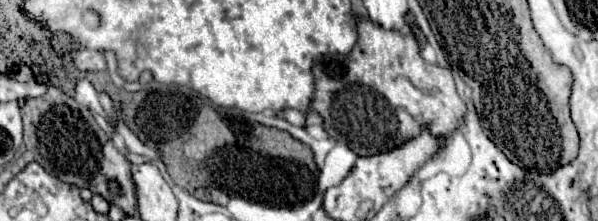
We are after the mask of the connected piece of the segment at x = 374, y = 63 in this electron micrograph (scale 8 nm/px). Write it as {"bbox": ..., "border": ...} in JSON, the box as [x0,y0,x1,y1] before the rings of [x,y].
{"bbox":[309,16,467,156],"border":[[[357,16],[357,34],[359,34],[357,44],[355,44],[355,48],[353,48],[347,56],[339,56],[339,58],[323,58],[323,56],[321,56],[321,58],[317,58],[317,60],[313,62],[315,90],[313,90],[313,98],[311,98],[311,104],[309,104],[309,106],[311,106],[311,110],[315,110],[315,112],[321,114],[325,132],[327,132],[333,140],[347,144],[347,146],[349,146],[355,154],[359,154],[359,156],[367,156],[367,154],[371,154],[371,152],[385,152],[387,148],[395,148],[395,144],[401,144],[403,140],[407,140],[407,138],[411,138],[411,136],[417,136],[419,130],[421,130],[421,126],[425,126],[425,124],[429,124],[429,130],[431,130],[431,132],[441,134],[441,136],[449,136],[449,134],[459,126],[459,120],[463,118],[463,112],[467,110],[467,108],[465,108],[465,102],[457,96],[451,70],[441,68],[441,66],[437,66],[437,64],[427,64],[427,62],[421,58],[421,54],[419,54],[419,44],[417,44],[417,38],[415,38],[413,34],[405,34],[405,36],[403,36],[403,34],[397,32],[397,30],[385,30],[385,28],[381,28],[379,24],[371,22],[371,20],[365,18],[365,16]]]}

